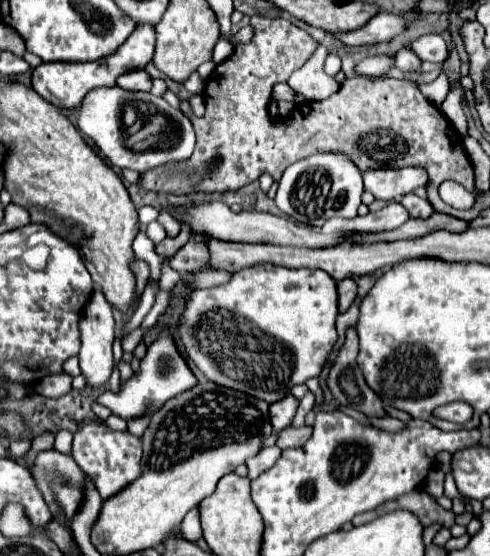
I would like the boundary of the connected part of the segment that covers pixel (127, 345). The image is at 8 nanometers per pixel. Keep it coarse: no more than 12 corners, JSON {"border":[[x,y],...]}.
{"border":[[137,328],[122,341],[124,352],[133,353],[146,329]]}

